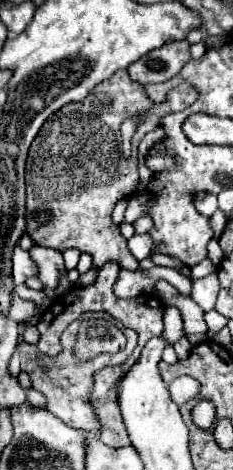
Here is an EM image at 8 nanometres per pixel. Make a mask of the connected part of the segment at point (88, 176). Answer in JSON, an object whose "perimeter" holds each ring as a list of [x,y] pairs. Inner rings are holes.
{"perimeter":[[[117,70],[117,74],[113,74],[109,80],[101,82],[101,86],[97,86],[93,90],[93,94],[89,94],[85,100],[81,102],[71,102],[67,106],[63,106],[61,110],[57,110],[57,114],[53,114],[53,118],[45,120],[45,126],[39,130],[37,138],[31,144],[29,150],[29,158],[27,158],[27,234],[31,236],[31,240],[35,244],[47,246],[47,248],[55,248],[59,252],[67,250],[67,248],[77,248],[85,254],[89,254],[93,258],[93,266],[99,270],[105,262],[117,262],[121,268],[125,270],[135,270],[139,268],[139,262],[133,258],[133,254],[127,248],[127,240],[121,236],[119,226],[113,224],[111,220],[111,212],[113,206],[123,198],[129,196],[137,182],[137,144],[139,140],[151,132],[153,128],[159,126],[159,118],[165,114],[176,113],[191,106],[198,98],[197,90],[192,87],[189,81],[184,80],[180,85],[170,91],[166,101],[153,104],[143,90],[139,88],[137,82],[133,82],[127,74],[127,70]],[[129,116],[141,116],[141,122],[137,124],[137,130],[131,138],[131,156],[125,158],[121,154],[121,134],[119,134],[119,126],[125,118]]]}

